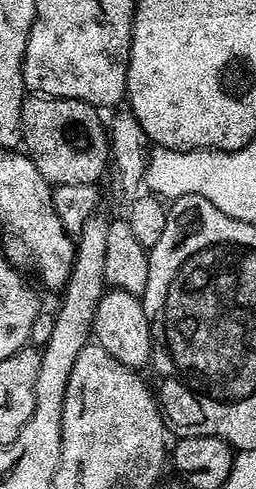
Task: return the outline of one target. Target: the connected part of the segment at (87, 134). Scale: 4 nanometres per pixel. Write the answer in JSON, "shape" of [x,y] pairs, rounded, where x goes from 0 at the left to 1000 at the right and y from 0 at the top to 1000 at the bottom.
{"shape":[[[117,192],[82,225],[82,282],[94,307],[195,376],[375,376],[430,331],[426,278],[398,229],[305,202],[207,202]]]}

